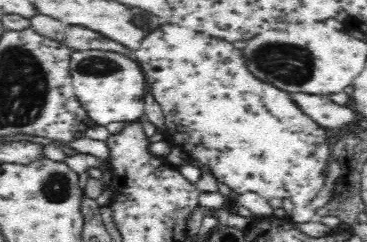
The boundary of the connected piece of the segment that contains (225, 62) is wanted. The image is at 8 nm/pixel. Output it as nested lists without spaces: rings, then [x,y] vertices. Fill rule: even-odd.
[[[170,23],[160,24],[158,28],[150,30],[144,40],[142,46],[136,50],[136,58],[144,70],[144,76],[150,84],[150,92],[154,96],[154,100],[161,106],[165,115],[166,134],[162,135],[169,143],[175,144],[182,148],[184,152],[196,157],[200,163],[210,169],[210,172],[218,183],[227,184],[231,190],[236,191],[242,198],[249,197],[253,194],[259,194],[262,198],[270,200],[271,198],[288,198],[292,200],[292,194],[298,186],[304,186],[304,182],[308,184],[314,178],[321,178],[322,174],[326,174],[326,166],[328,166],[328,159],[332,156],[328,140],[326,140],[326,130],[319,126],[314,120],[306,117],[297,105],[292,103],[290,95],[283,90],[266,84],[257,78],[246,68],[244,59],[241,58],[241,50],[234,47],[232,43],[225,40],[212,38],[201,32],[196,32],[190,27],[181,27]]]

